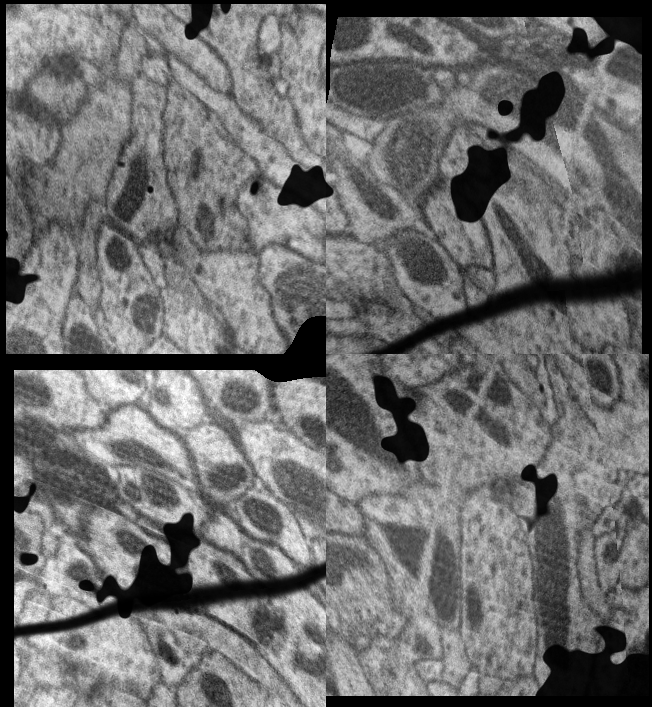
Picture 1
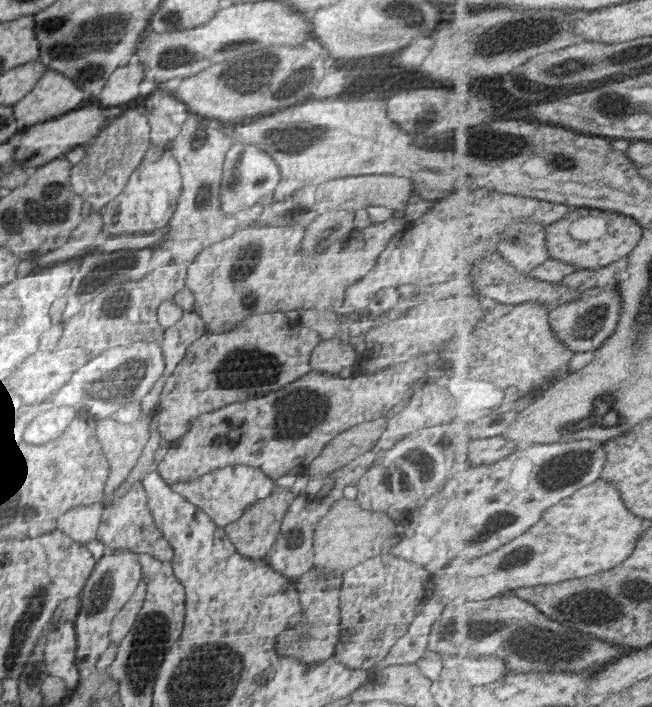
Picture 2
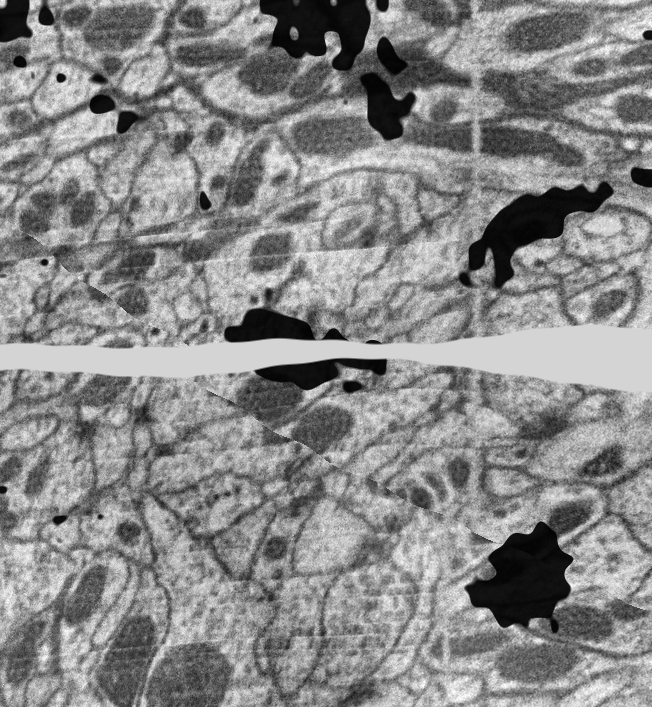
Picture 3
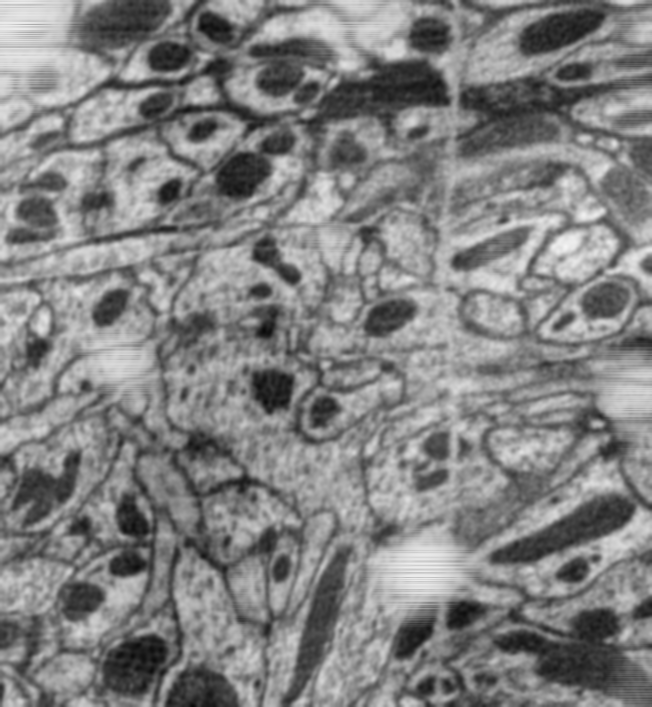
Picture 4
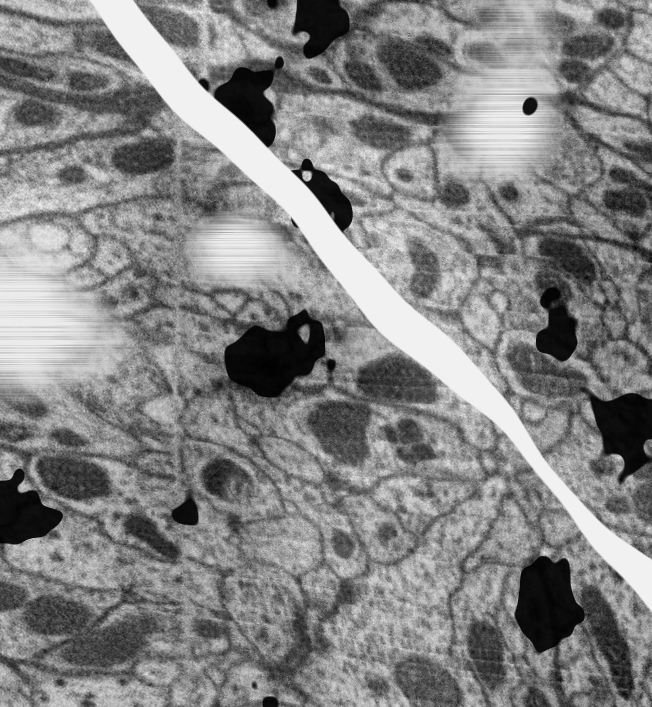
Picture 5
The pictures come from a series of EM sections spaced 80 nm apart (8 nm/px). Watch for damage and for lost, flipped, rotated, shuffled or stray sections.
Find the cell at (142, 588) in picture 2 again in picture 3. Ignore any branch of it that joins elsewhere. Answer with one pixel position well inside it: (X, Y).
(113, 618)

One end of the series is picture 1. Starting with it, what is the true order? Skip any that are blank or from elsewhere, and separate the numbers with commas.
1, 4, 3, 2, 5

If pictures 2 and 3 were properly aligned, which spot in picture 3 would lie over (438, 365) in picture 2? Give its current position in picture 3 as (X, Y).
(452, 384)

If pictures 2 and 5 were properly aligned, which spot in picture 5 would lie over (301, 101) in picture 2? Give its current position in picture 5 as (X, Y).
(355, 96)

